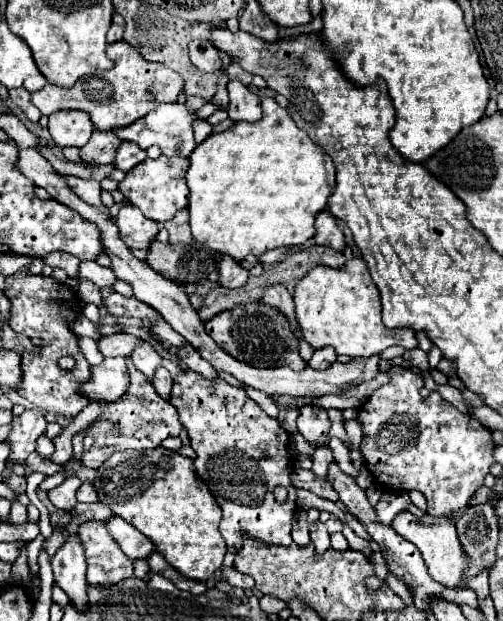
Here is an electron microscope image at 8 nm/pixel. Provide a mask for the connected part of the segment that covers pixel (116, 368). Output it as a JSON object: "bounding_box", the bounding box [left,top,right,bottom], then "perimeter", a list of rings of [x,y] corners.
{"bounding_box":[80,357,130,401],"perimeter":[[[126,357],[104,359],[100,365],[90,367],[92,377],[80,387],[80,393],[90,401],[116,401],[130,385],[126,371]]]}

